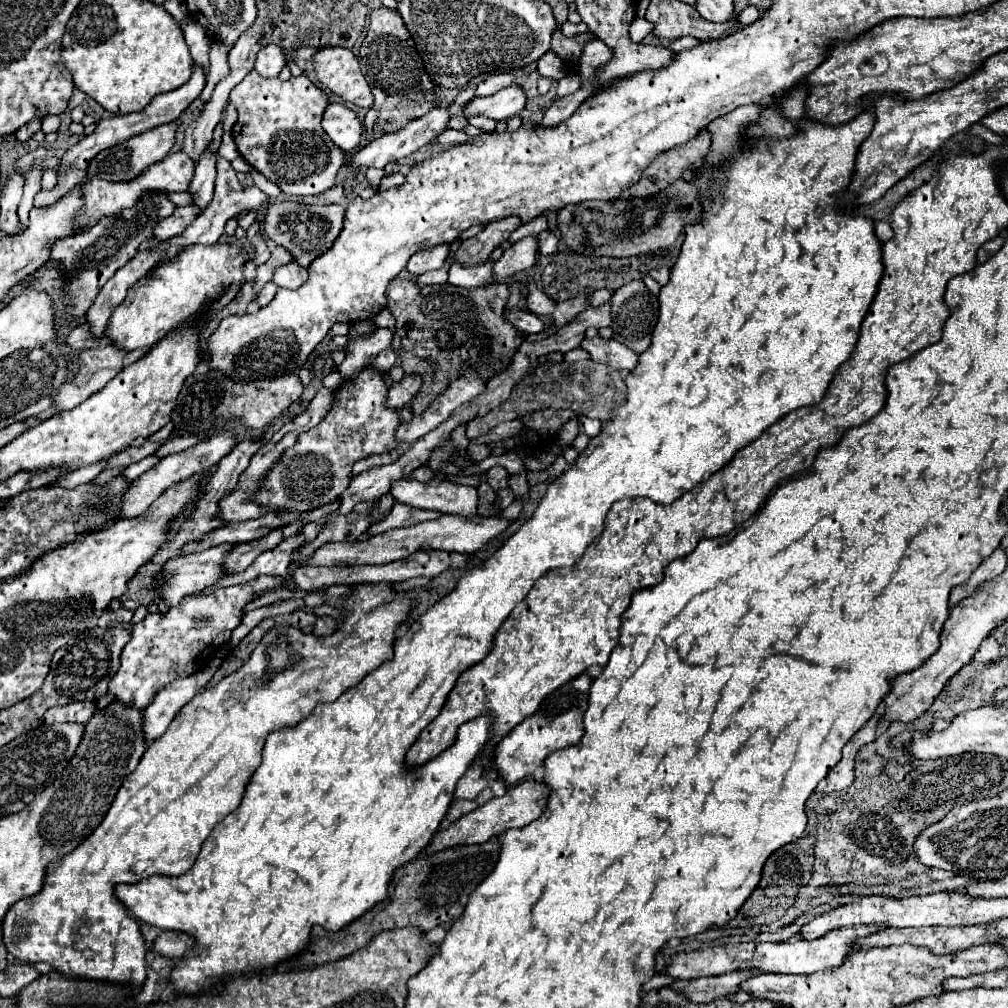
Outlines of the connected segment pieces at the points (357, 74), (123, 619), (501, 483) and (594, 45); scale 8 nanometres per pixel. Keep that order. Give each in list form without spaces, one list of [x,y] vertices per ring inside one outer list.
[[[321,48],[313,56],[317,80],[335,96],[361,108],[373,106],[371,86],[359,70],[359,62],[347,48]]]
[[[117,608],[117,610],[111,610],[111,620],[117,622],[117,624],[131,624],[131,618],[133,618],[133,612],[127,610],[127,608]]]
[[[495,465],[486,472],[487,482],[494,491],[508,487],[509,473],[507,470],[500,466]]]
[[[593,38],[591,42],[587,42],[587,46],[583,46],[583,54],[579,58],[579,74],[581,74],[581,80],[587,82],[587,80],[593,80],[593,74],[595,70],[609,62],[611,60],[611,50],[603,44],[603,40],[599,38]]]

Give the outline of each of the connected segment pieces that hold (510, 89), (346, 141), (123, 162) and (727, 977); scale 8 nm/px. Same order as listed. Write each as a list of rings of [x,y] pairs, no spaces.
[[[511,84],[497,94],[485,96],[485,98],[473,98],[465,108],[465,116],[469,114],[483,114],[487,118],[495,120],[509,120],[511,116],[519,114],[525,108],[527,96],[525,90],[519,84]]]
[[[331,102],[323,112],[323,130],[343,152],[357,148],[363,140],[363,124],[343,102]]]
[[[173,120],[173,122],[169,122],[169,124],[155,126],[155,128],[147,130],[147,132],[143,132],[143,134],[137,134],[137,136],[133,136],[133,138],[129,138],[129,140],[125,140],[125,142],[113,146],[113,148],[109,148],[109,150],[99,152],[99,154],[91,160],[91,164],[89,164],[89,168],[87,168],[87,176],[89,176],[89,178],[97,176],[97,178],[103,178],[103,180],[113,180],[113,182],[133,180],[133,178],[139,176],[143,170],[147,170],[147,166],[155,164],[157,160],[161,160],[161,158],[165,158],[165,156],[169,154],[169,150],[171,150],[173,144],[175,144],[175,132],[177,132],[177,126],[179,126],[179,124],[181,124],[179,120]]]
[[[743,970],[743,972],[729,972],[729,974],[721,974],[721,976],[709,976],[709,978],[695,978],[691,980],[691,984],[687,986],[687,990],[681,990],[681,992],[687,992],[687,998],[695,1004],[707,1004],[707,1002],[715,1002],[719,998],[725,998],[729,994],[735,994],[739,990],[739,984],[745,982],[747,978],[751,976],[757,976],[759,970]]]

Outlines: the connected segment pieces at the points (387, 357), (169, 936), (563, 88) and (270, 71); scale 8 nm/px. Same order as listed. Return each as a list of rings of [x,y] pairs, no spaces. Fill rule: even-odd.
[[[389,346],[389,348],[385,348],[383,352],[377,354],[377,360],[375,360],[373,366],[379,368],[379,370],[391,370],[393,364],[395,364],[395,358],[397,358],[397,354],[395,354],[393,346]]]
[[[161,932],[157,938],[155,938],[155,952],[159,956],[165,956],[165,958],[171,958],[171,960],[179,960],[183,958],[183,954],[187,950],[193,948],[193,938],[189,938],[187,934],[183,932]]]
[[[567,74],[567,76],[561,78],[559,84],[557,84],[557,98],[563,98],[563,96],[567,96],[567,94],[573,94],[579,86],[581,86],[579,74]]]
[[[271,44],[271,46],[265,46],[263,50],[259,50],[257,60],[255,60],[255,70],[263,78],[279,76],[283,66],[285,66],[285,56],[283,56],[283,50],[279,46]]]

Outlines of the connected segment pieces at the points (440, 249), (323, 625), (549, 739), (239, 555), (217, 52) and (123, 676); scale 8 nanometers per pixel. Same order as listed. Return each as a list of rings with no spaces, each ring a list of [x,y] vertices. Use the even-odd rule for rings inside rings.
[[[445,244],[435,246],[435,250],[421,250],[419,254],[411,256],[411,260],[407,264],[407,270],[413,276],[419,276],[419,274],[429,272],[429,270],[437,270],[445,264],[447,254],[449,254],[449,246],[445,246]]]
[[[323,616],[323,618],[317,618],[317,622],[315,622],[315,634],[317,636],[327,636],[327,634],[331,634],[333,630],[335,630],[335,624],[337,624],[337,620],[335,618],[329,618],[329,616]]]
[[[581,674],[579,678],[567,682],[559,690],[549,696],[541,710],[535,712],[533,716],[525,718],[521,724],[517,724],[495,748],[495,768],[503,776],[507,786],[513,786],[525,778],[529,778],[535,768],[543,766],[543,760],[555,752],[569,748],[579,742],[583,736],[583,714],[587,710],[587,698],[589,698],[589,686],[591,686],[591,676]]]
[[[281,528],[273,530],[269,536],[253,540],[253,542],[245,542],[245,544],[235,544],[235,548],[229,552],[227,556],[227,564],[225,568],[231,570],[233,574],[243,572],[245,568],[249,568],[253,564],[253,560],[265,552],[265,550],[273,550],[277,544],[281,542]]]
[[[215,38],[209,44],[209,76],[207,76],[207,84],[199,96],[199,100],[205,104],[207,98],[211,98],[213,88],[227,76],[227,54],[229,54],[231,46],[223,44],[223,42],[215,42]]]
[[[259,576],[253,582],[219,588],[209,594],[187,594],[183,602],[173,606],[169,612],[147,614],[145,620],[135,624],[131,630],[131,640],[121,652],[121,666],[109,682],[109,692],[127,704],[135,700],[135,708],[147,708],[163,686],[177,678],[195,674],[199,668],[199,656],[207,646],[215,650],[229,642],[233,628],[237,628],[243,618],[245,604],[249,604],[257,594],[281,584],[281,576]]]

